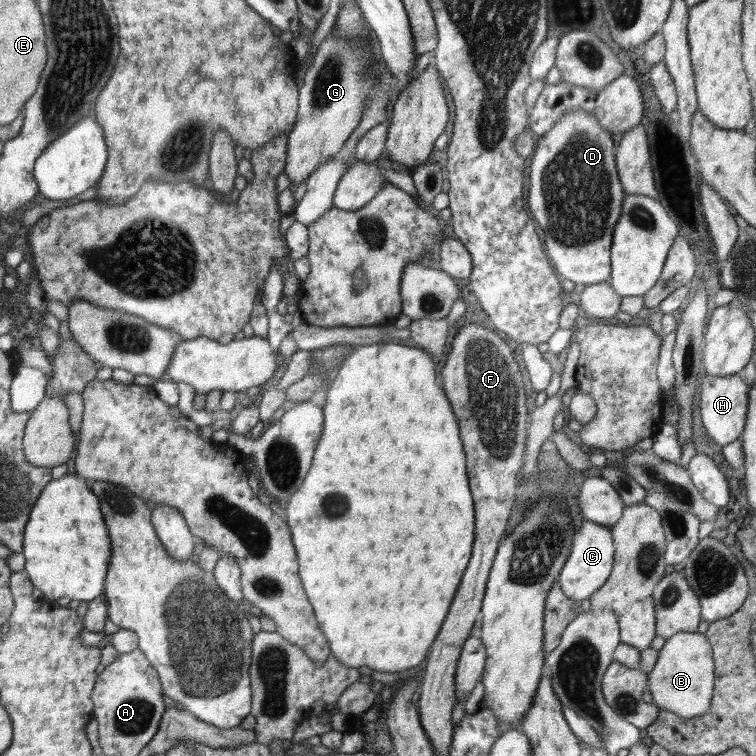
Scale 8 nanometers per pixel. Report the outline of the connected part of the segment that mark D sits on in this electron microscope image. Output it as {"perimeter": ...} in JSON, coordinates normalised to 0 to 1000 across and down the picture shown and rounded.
{"perimeter":[[[759,143],[759,147],[746,149],[741,159],[735,160],[735,165],[730,168],[730,172],[721,175],[720,180],[714,180],[712,190],[708,192],[706,202],[700,208],[704,214],[701,216],[701,259],[698,259],[700,278],[704,278],[701,283],[709,288],[709,294],[714,294],[713,299],[720,306],[720,325],[722,325],[724,340],[742,369],[749,368],[761,376],[774,376],[774,378],[778,378],[806,372],[808,368],[810,304],[812,304],[812,299],[815,299],[815,294],[820,288],[823,265],[825,265],[828,258],[815,225],[813,198],[810,177],[794,168],[788,153],[767,147],[767,143]]]}

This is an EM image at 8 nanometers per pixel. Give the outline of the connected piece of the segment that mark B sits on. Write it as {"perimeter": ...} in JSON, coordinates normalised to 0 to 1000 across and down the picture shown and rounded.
{"perimeter":[[[894,836],[870,861],[865,884],[856,890],[856,926],[872,940],[889,942],[901,951],[929,947],[940,934],[946,906],[942,856],[923,836]]]}

